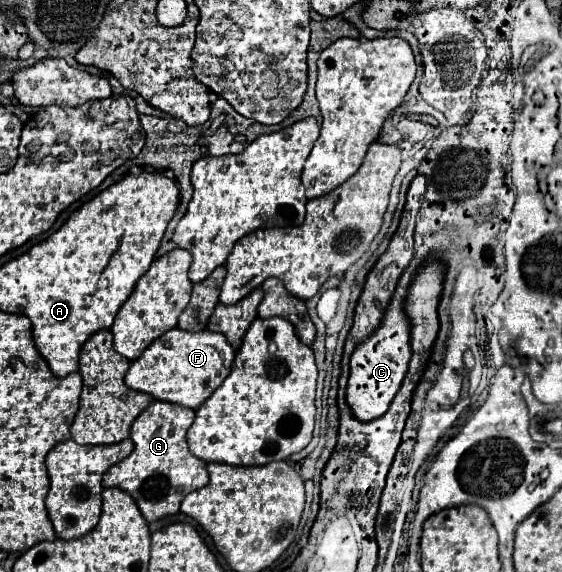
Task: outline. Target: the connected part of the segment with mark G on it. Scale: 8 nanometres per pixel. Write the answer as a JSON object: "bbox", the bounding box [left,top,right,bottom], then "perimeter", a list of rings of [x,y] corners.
{"bbox":[102,400,208,522],"perimeter":[[[154,400],[132,424],[130,438],[134,450],[128,458],[114,464],[102,478],[104,488],[122,488],[138,504],[148,522],[176,514],[186,494],[208,484],[206,462],[198,460],[186,444],[186,430],[194,422],[194,410]]]}

